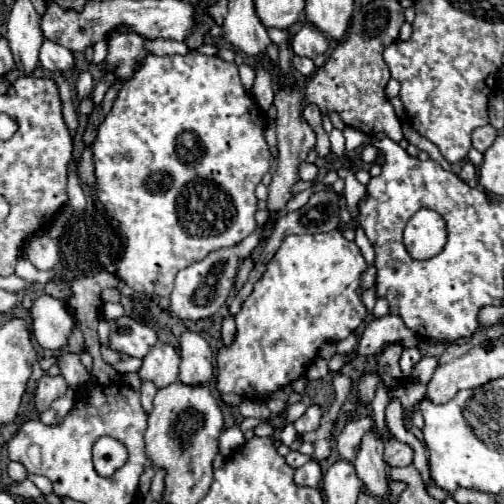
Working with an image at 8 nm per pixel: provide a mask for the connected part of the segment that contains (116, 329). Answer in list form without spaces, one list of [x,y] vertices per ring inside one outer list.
[[[123,315],[121,319],[111,321],[111,347],[115,351],[143,359],[155,343],[157,343],[155,329],[137,323],[135,319]]]

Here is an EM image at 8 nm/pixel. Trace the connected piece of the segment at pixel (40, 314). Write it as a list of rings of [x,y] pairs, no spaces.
[[[41,295],[33,303],[33,337],[45,349],[59,349],[75,329],[75,319],[65,303]]]

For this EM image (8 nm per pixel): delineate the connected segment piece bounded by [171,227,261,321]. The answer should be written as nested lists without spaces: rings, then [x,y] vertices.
[[[261,227],[255,233],[251,233],[247,239],[243,239],[241,243],[237,243],[233,247],[223,247],[223,249],[211,251],[205,259],[181,269],[175,277],[175,289],[171,293],[171,311],[179,319],[189,319],[189,321],[205,319],[205,317],[211,317],[213,313],[217,313],[225,305],[225,301],[231,293],[231,287],[235,283],[241,261],[245,257],[249,257],[253,253],[253,249],[259,245],[259,241],[261,241],[259,235],[261,235]]]

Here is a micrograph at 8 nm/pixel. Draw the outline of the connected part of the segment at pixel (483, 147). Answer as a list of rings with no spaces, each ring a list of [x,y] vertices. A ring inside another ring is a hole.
[[[485,125],[485,127],[479,127],[473,131],[473,147],[481,153],[485,153],[491,145],[493,145],[493,139],[497,139],[497,131],[491,127],[491,125]]]

